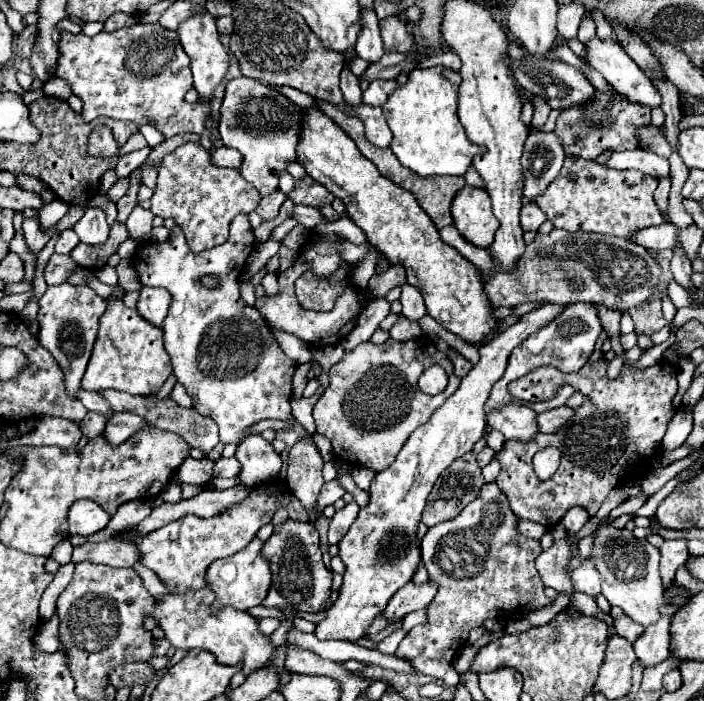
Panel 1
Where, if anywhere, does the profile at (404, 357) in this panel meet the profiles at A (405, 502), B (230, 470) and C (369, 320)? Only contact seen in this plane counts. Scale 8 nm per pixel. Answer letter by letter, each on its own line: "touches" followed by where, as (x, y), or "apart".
A: touches (418, 427)
B: apart
C: touches (357, 345)

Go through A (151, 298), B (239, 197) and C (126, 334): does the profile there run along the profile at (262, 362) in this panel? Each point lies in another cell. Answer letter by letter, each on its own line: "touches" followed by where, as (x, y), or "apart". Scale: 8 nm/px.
A: touches (170, 298)
B: touches (212, 247)
C: touches (165, 349)

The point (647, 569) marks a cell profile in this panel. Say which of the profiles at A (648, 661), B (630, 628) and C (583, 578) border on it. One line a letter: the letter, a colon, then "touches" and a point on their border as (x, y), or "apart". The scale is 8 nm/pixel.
A: touches (660, 619)
B: touches (629, 616)
C: touches (599, 572)

